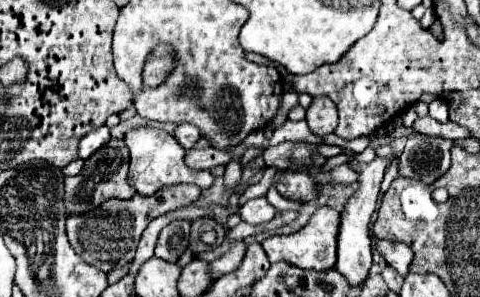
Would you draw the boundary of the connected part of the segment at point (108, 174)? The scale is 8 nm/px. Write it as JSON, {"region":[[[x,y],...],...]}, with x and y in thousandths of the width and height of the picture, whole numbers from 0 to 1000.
{"region":[[[231,468],[215,495],[206,495],[173,556],[169,582],[156,596],[135,596],[135,697],[140,724],[148,717],[177,717],[198,697],[206,697],[215,677],[227,663],[248,663],[248,670],[269,670],[281,657],[281,636],[265,616],[265,562],[269,522],[265,522],[265,488],[256,468]]]}

